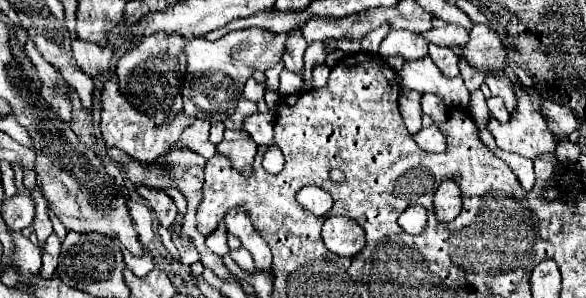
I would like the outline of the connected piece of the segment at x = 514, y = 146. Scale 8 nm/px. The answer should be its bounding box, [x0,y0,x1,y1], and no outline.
[487,85,557,159]

